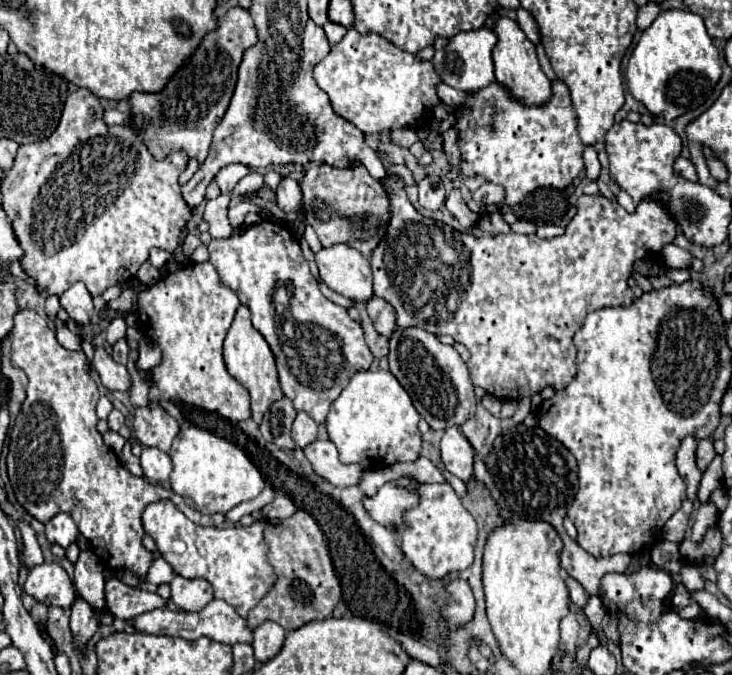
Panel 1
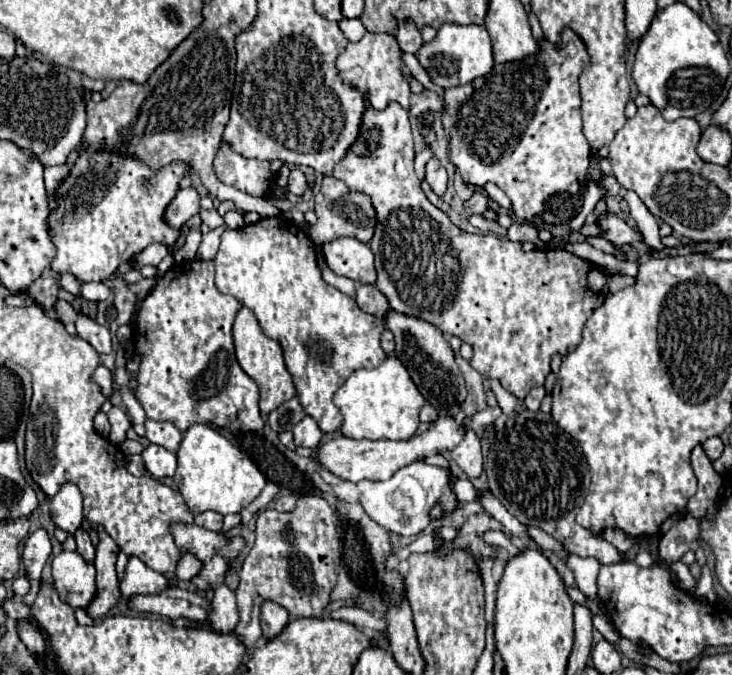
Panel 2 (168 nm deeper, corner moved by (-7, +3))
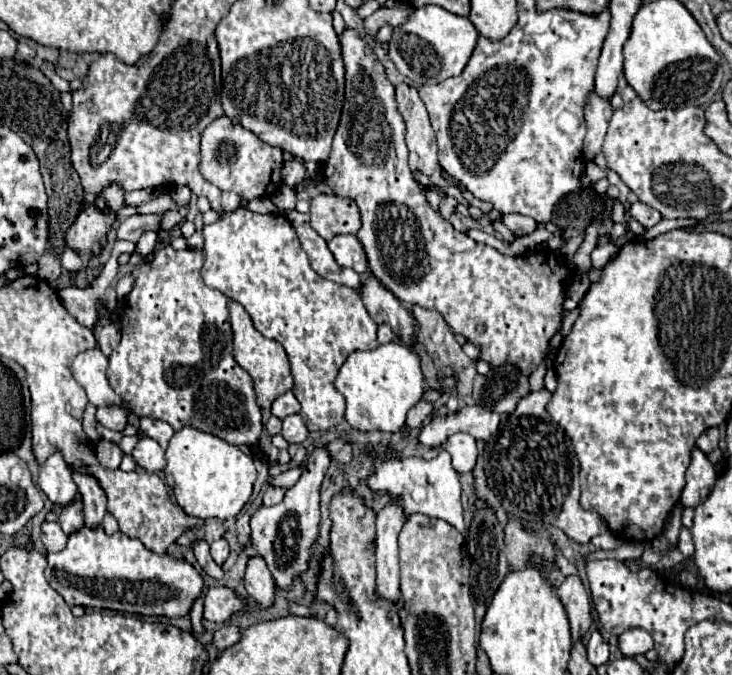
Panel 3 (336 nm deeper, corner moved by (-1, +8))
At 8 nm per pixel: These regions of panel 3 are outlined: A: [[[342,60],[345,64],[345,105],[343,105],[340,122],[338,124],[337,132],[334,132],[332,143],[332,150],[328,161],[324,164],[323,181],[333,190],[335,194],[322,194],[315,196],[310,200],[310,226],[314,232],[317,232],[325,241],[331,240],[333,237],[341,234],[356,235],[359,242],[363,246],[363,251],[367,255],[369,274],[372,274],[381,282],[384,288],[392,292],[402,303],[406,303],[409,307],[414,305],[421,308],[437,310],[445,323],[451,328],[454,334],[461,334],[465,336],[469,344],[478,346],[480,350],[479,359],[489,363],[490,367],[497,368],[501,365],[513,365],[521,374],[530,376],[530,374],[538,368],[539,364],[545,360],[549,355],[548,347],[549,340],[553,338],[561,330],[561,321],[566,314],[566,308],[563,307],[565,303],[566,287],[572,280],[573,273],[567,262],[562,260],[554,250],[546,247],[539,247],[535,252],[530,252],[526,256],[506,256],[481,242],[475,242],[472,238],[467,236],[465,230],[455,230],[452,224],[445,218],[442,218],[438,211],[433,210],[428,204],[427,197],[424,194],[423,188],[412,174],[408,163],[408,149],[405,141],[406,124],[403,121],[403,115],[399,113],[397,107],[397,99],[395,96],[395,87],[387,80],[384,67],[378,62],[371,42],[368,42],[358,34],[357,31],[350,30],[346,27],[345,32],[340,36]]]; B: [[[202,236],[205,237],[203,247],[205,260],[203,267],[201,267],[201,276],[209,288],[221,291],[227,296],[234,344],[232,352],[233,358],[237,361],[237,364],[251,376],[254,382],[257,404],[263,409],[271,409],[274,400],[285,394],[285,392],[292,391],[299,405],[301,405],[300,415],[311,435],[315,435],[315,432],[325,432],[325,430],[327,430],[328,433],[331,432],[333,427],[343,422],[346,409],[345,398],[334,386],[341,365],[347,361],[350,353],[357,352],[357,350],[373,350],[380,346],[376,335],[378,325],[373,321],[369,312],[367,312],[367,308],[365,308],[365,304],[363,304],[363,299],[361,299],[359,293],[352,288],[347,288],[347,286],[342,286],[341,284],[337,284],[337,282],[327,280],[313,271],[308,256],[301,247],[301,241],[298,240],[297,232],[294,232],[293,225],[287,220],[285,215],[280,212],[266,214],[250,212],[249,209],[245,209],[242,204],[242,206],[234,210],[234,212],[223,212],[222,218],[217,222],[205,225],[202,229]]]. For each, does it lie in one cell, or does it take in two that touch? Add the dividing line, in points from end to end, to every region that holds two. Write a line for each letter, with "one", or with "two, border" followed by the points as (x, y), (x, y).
A: two, border (334, 194), (349, 196), (356, 204), (361, 223), (356, 235)
B: two, border (228, 299), (234, 299), (247, 312), (252, 324), (282, 347), (293, 379), (292, 390)

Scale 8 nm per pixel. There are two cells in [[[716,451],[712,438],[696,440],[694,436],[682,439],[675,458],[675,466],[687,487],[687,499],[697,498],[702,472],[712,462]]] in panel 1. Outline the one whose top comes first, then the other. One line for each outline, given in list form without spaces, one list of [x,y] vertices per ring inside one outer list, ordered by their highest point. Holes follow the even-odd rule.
[[[686,436],[682,439],[675,458],[675,466],[678,469],[680,477],[684,479],[687,487],[687,499],[695,500],[697,498],[698,485],[702,472],[696,465],[696,449],[698,441],[694,436]]]
[[[706,438],[698,441],[698,446],[696,449],[696,465],[700,472],[704,472],[709,466],[710,462],[712,462],[716,451],[713,445],[712,438]]]

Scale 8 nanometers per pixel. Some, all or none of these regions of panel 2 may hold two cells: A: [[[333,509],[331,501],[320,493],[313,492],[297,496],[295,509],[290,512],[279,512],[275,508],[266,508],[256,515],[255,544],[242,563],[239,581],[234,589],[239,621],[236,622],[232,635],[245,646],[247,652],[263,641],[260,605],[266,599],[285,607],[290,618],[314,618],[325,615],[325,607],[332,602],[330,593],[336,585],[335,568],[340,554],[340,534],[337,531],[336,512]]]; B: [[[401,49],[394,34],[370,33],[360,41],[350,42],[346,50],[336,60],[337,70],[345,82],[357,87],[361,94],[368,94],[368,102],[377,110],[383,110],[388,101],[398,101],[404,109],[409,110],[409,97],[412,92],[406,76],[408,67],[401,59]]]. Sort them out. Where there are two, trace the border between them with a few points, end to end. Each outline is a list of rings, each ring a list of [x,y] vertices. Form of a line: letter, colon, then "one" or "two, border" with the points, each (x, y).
A: one
B: one

